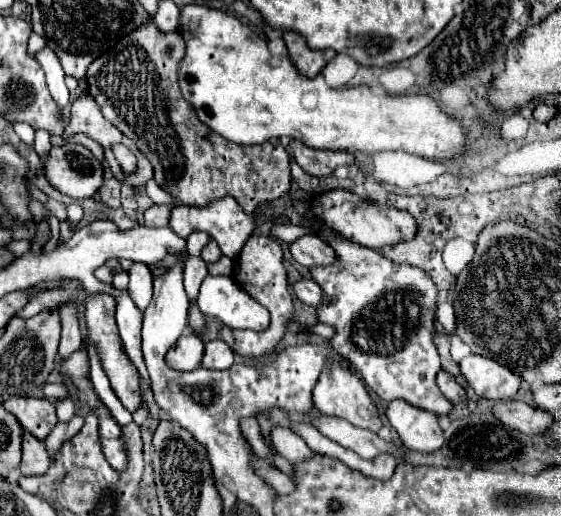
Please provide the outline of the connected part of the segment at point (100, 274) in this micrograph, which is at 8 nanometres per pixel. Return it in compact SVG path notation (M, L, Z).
M117 259L115 261L107 261L103 267L97 267L95 269L95 277L97 279L101 279L101 281L107 281L107 283L111 283L111 271L117 267Z

